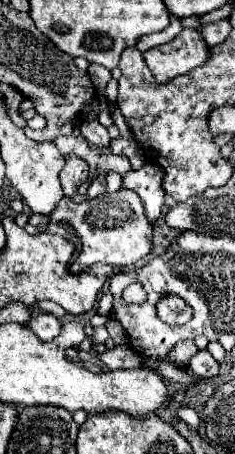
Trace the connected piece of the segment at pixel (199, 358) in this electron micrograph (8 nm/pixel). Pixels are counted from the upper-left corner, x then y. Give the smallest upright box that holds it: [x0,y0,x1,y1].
[189,349,219,379]

